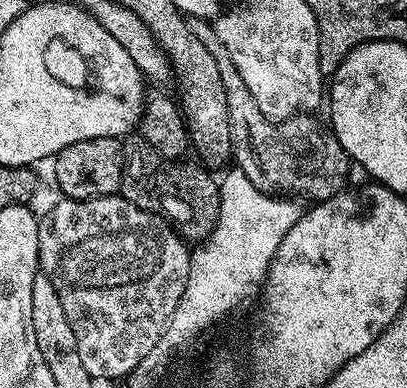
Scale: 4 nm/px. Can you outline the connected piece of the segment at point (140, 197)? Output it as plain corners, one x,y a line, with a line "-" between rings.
138,134
129,135
123,141
123,145
124,177
122,178
119,195
142,210
153,212
155,216
164,217
184,237
185,241
193,242
192,240
196,240
195,242
203,242
207,240
215,229
218,214
220,213
220,185
217,177
212,177
215,175
207,167
201,166
199,163
196,163
196,165
188,164
189,162
162,159
158,154
158,150
154,150
154,146
150,146

